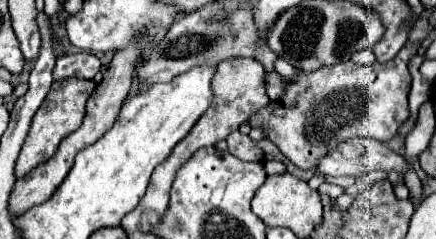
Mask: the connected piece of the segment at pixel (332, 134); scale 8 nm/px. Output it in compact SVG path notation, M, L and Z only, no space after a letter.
M407 43L395 59L387 63L375 61L361 67L353 61L345 61L317 71L299 71L293 79L283 79L283 97L253 113L249 125L261 127L265 139L275 143L299 169L315 169L319 159L329 155L339 143L353 137L371 137L389 143L409 119L407 95L411 89L411 75L407 63L417 49L419 43Z

